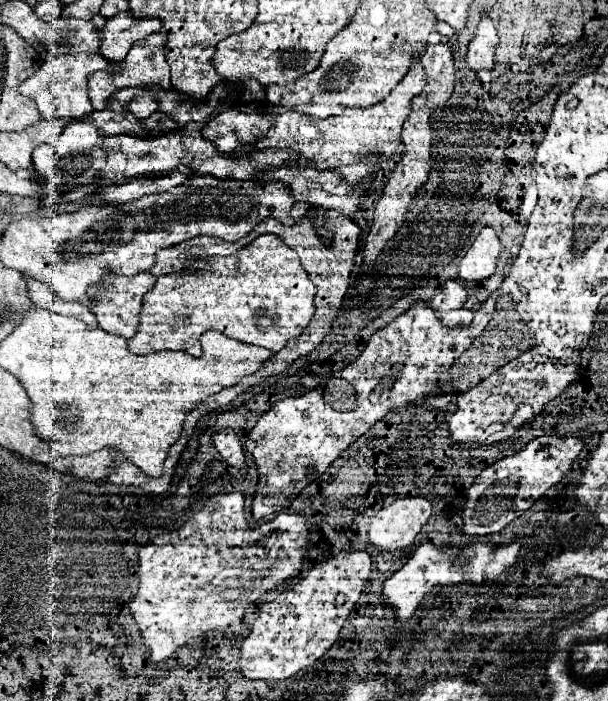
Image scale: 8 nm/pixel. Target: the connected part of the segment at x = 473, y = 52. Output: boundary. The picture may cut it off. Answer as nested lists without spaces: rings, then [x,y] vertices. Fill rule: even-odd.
[[[488,17],[480,19],[480,25],[476,29],[476,37],[468,45],[468,55],[466,63],[472,71],[480,69],[494,69],[494,49],[498,45],[498,35],[496,27]]]

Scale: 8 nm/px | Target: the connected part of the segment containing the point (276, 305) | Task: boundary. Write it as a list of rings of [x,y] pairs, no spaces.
[[[260,235],[244,249],[226,255],[226,257],[208,257],[198,259],[192,269],[168,273],[158,277],[148,297],[144,297],[142,313],[140,313],[140,329],[136,337],[128,341],[128,349],[134,355],[148,355],[152,351],[172,349],[172,351],[188,351],[194,357],[202,355],[200,337],[206,331],[220,331],[222,335],[236,339],[240,343],[258,345],[270,351],[280,351],[290,339],[296,339],[308,327],[314,315],[314,295],[316,287],[312,285],[308,273],[302,269],[294,249],[284,245],[276,235]]]

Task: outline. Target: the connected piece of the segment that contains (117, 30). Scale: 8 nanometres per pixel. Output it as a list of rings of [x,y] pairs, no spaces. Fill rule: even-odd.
[[[120,13],[106,21],[104,25],[104,41],[100,45],[100,55],[108,61],[124,61],[128,49],[134,41],[144,39],[150,33],[158,33],[162,29],[162,21],[158,17],[136,19],[132,13]]]

